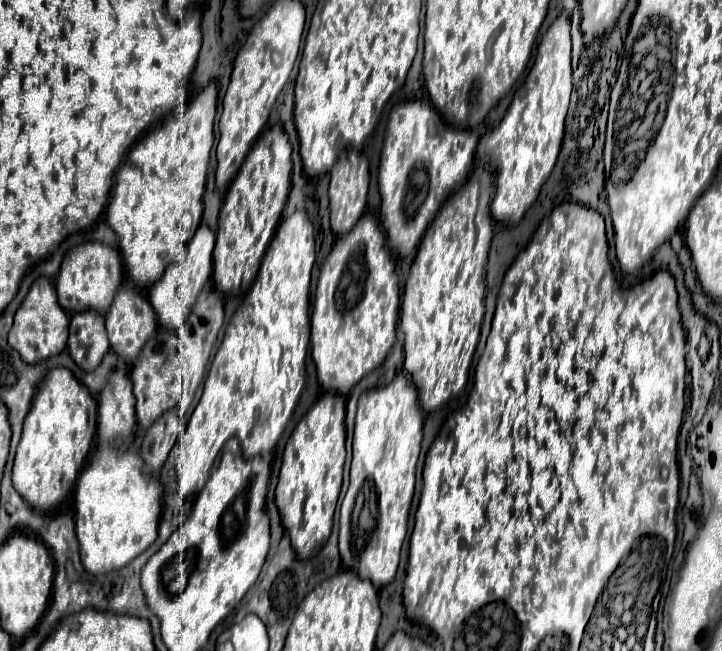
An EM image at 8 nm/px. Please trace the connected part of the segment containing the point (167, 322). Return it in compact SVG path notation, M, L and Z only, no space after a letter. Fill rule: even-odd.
M200 225L196 235L192 237L192 241L188 243L186 249L186 263L174 263L170 267L166 267L166 273L160 277L160 281L156 281L156 285L150 289L150 303L154 305L154 311L158 313L158 323L164 329L172 329L178 331L188 323L188 315L190 309L194 305L194 301L198 299L198 293L202 291L202 287L208 283L210 275L212 275L212 251L216 245L216 233L210 231L210 227Z

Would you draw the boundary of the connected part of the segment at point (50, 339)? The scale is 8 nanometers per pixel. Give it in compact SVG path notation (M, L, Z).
M40 277L28 291L24 303L16 311L14 325L8 333L8 343L12 349L20 353L28 365L36 365L52 355L58 355L66 349L66 339L68 339L68 321L70 315L66 317L66 311L58 305L56 293L54 293L54 283L46 277Z

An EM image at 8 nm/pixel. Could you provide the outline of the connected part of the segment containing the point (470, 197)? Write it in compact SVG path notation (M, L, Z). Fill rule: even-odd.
M476 169L470 175L468 183L442 205L440 213L436 215L434 223L420 243L410 275L406 279L400 313L400 329L404 331L404 369L410 373L412 383L418 389L420 405L426 413L436 411L450 395L460 393L468 381L468 369L474 349L478 345L478 333L484 319L484 267L494 235L494 225L490 217L490 201L494 189L492 183L494 179L488 171Z

